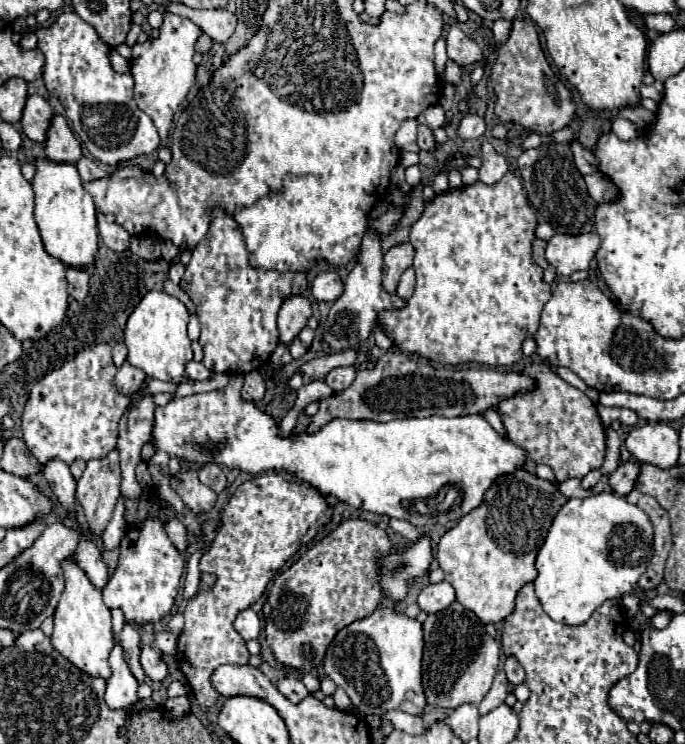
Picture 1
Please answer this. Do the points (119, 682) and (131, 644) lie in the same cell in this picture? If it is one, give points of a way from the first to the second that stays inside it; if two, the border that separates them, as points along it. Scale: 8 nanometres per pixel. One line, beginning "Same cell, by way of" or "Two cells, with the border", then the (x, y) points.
Two cells, with the border (118, 641), (123, 645), (125, 660), (133, 676), (140, 683)

